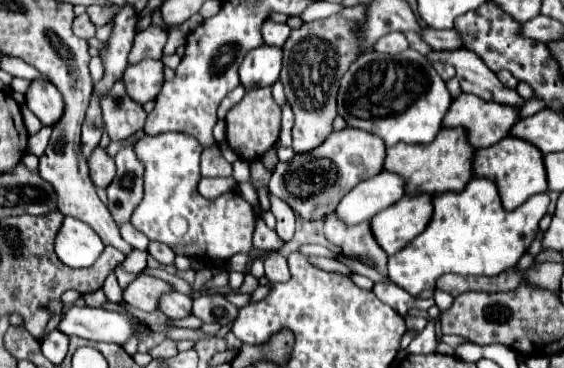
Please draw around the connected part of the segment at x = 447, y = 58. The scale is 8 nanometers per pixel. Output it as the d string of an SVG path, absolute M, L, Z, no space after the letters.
M432 50L426 58L430 62L442 62L442 64L454 66L456 78L460 80L462 90L468 94L476 94L484 100L494 100L498 104L506 104L506 106L514 106L514 108L522 108L526 104L526 100L516 90L502 86L498 76L492 70L488 70L486 64L474 52Z

